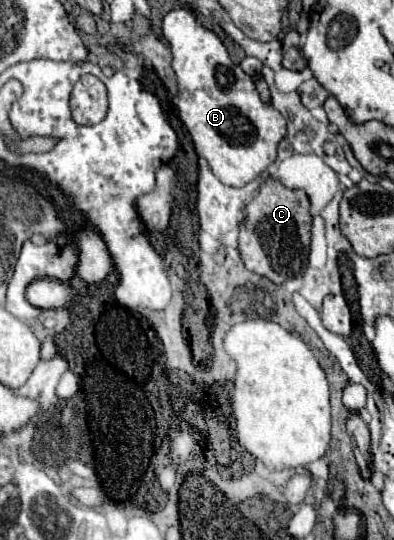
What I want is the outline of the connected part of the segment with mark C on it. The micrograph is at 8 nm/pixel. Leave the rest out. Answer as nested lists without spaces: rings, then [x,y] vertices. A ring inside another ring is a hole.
[[[267,178],[259,194],[245,206],[245,222],[239,230],[239,254],[245,268],[275,284],[301,276],[307,270],[311,222],[311,202],[305,190],[291,190],[279,180]]]

